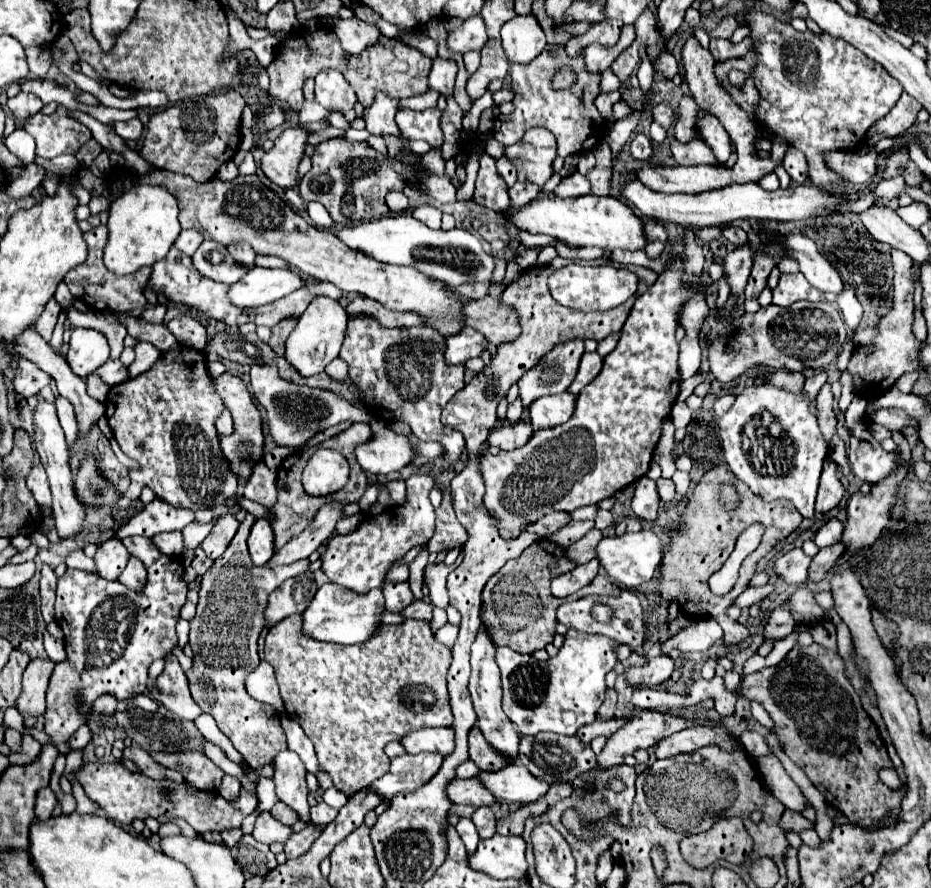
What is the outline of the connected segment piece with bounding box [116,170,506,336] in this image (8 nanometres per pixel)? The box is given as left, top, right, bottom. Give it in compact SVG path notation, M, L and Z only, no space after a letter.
M124 172L116 174L124 190L130 190L136 184L158 184L168 188L180 204L180 224L182 228L198 228L206 240L216 240L222 244L230 242L248 242L256 254L272 254L282 260L286 260L290 266L298 268L300 272L312 276L320 282L332 282L346 294L360 294L366 298L372 298L380 302L388 310L398 312L412 312L418 314L426 326L436 328L442 336L454 336L464 328L464 304L468 300L480 300L488 296L488 290L492 284L500 284L504 280L506 260L496 256L496 268L492 272L492 278L486 282L464 282L456 288L448 288L442 280L430 278L422 274L420 270L412 266L392 266L378 260L372 260L370 256L346 248L332 232L318 230L304 222L304 218L294 212L290 206L284 204L284 200L266 188L258 176L236 176L232 182L222 182L218 178L208 180L204 184L198 184L190 176L184 174L172 174L172 172L152 172L142 178Z

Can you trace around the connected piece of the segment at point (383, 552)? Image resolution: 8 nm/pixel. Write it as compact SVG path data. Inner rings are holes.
M412 474L410 478L406 478L406 488L408 488L406 504L392 506L378 516L364 518L358 524L358 528L346 536L334 534L326 544L326 552L320 554L322 570L330 582L350 588L354 592L382 588L388 612L402 612L416 600L410 586L382 586L388 570L398 560L402 560L412 546L426 544L434 532L434 508L428 500L430 490L434 488L434 478L430 474Z

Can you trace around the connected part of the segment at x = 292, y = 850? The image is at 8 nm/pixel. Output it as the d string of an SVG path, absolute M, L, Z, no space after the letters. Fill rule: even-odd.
M304 826L300 832L292 834L286 844L284 844L284 854L286 858L298 858L302 856L306 850L309 850L310 846L320 836L322 830L316 826Z

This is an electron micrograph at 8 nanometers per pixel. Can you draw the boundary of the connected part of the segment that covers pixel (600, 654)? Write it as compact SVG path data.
M568 630L558 656L540 662L534 656L518 654L506 646L498 648L496 662L502 672L504 712L518 726L520 736L550 730L574 736L584 724L596 720L598 708L606 696L606 674L616 666L616 648L620 644L600 636Z

